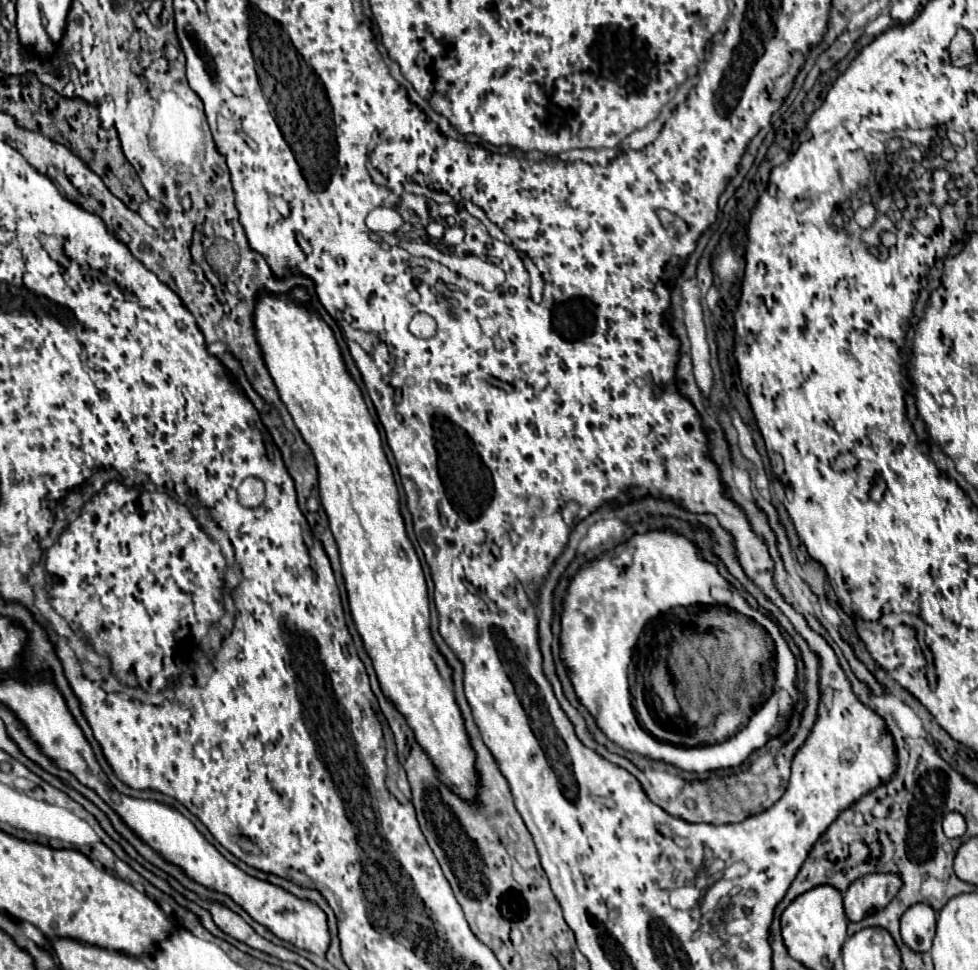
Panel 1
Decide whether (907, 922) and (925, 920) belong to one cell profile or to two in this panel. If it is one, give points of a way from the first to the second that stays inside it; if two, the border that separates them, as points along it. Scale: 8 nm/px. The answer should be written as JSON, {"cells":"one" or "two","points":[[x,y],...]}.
{"cells":"one","points":[[916,920]]}

